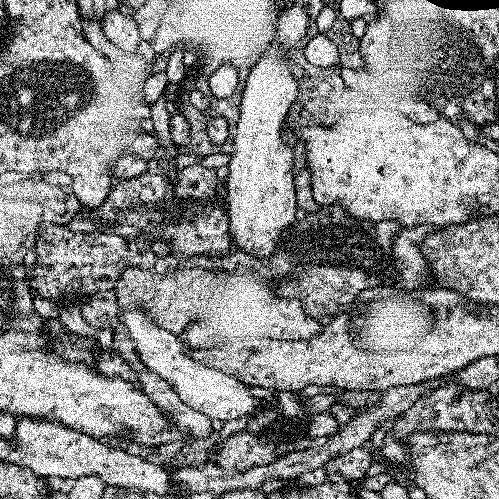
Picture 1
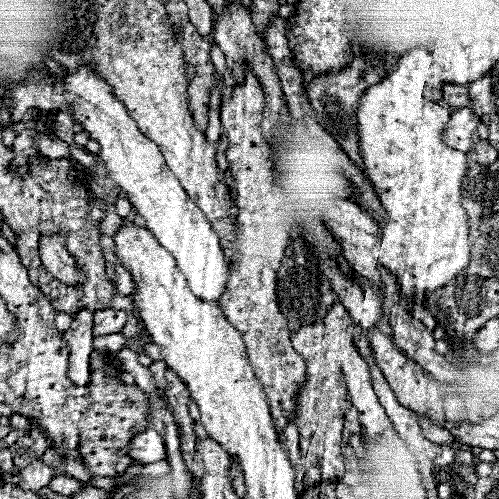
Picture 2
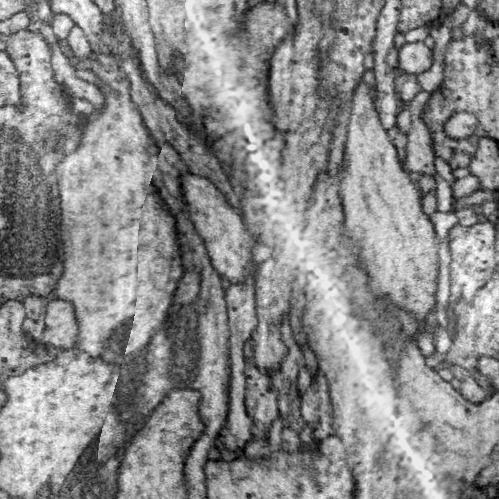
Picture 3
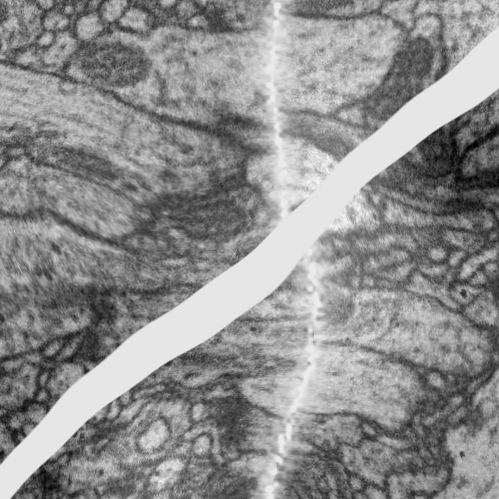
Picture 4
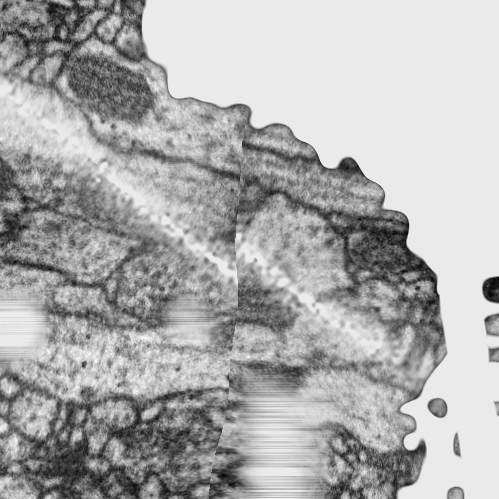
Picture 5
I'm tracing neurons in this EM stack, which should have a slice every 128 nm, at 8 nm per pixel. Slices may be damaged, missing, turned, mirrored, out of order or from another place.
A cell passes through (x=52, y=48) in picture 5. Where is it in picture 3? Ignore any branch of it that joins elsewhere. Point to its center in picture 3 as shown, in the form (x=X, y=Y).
(x=85, y=13)

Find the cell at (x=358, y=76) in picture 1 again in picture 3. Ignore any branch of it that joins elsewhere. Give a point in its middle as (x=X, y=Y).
(x=33, y=305)

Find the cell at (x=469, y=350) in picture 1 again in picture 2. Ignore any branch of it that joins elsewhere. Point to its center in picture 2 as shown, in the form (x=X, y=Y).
(x=265, y=216)

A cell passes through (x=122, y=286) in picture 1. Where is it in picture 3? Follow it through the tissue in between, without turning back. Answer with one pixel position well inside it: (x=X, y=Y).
(x=240, y=60)

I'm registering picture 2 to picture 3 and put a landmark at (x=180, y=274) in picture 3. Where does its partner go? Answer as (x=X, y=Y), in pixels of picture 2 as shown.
(x=360, y=177)

